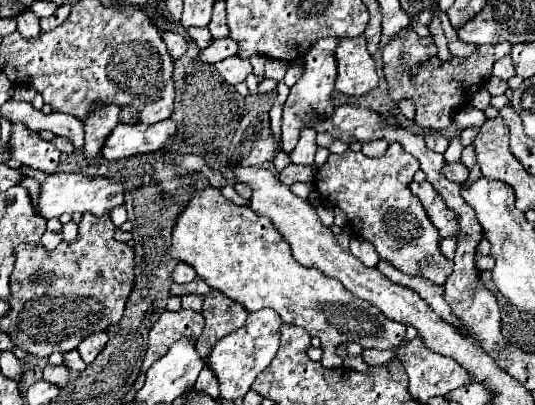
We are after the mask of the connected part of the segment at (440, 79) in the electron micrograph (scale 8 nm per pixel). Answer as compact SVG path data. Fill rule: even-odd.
M405 27L381 47L381 61L391 99L395 103L403 99L415 101L417 125L423 129L441 131L451 125L457 109L465 107L471 97L489 81L493 63L509 55L509 51L511 43L503 41L497 45L477 47L469 57L451 57L447 61L441 61L437 57L437 45L433 41L433 35L419 37L413 29Z

